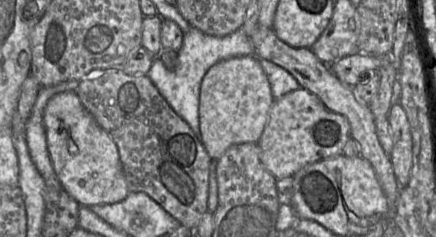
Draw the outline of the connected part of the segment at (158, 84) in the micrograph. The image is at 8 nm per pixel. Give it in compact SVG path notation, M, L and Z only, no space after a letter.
M191 27L184 33L175 69L167 69L161 59L155 57L146 75L174 112L190 126L194 134L200 139L199 96L204 75L210 67L219 61L248 55L255 55L254 48L249 36L242 29L238 29L225 36L212 36Z

